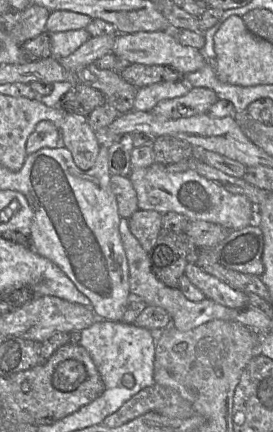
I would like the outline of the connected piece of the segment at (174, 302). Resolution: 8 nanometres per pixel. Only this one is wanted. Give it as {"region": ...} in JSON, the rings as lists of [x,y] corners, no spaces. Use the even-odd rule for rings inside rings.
{"region":[[[121,218],[119,230],[128,261],[130,293],[140,296],[148,306],[159,306],[165,309],[171,316],[172,327],[181,332],[186,332],[212,320],[235,321],[235,317],[240,310],[222,306],[207,298],[200,302],[193,302],[188,300],[178,288],[170,288],[164,285],[152,273],[148,252],[143,249],[131,233],[128,219]]]}

